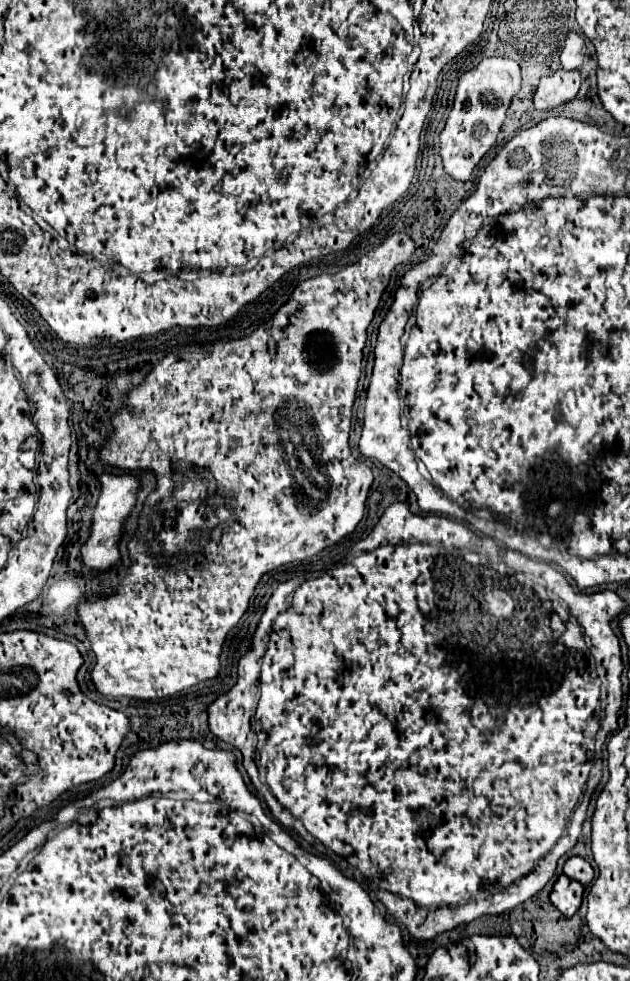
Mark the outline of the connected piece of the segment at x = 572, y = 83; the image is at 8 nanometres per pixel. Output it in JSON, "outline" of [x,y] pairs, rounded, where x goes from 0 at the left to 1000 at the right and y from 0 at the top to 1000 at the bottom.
{"outline":[[[881,71],[878,75],[868,75],[859,80],[852,94],[849,94],[849,110],[852,112],[875,112],[887,106],[897,106],[916,98],[922,80],[919,71]]]}

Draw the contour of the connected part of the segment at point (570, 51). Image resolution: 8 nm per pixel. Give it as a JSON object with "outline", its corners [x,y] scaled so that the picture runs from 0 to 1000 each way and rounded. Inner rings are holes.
{"outline":[[[903,31],[897,37],[897,45],[890,51],[894,69],[919,69],[929,59],[929,37]]]}

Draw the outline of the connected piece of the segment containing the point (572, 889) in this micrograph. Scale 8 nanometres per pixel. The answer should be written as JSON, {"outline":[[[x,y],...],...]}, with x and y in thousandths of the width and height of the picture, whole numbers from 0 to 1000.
{"outline":[[[890,891],[875,907],[875,919],[881,922],[881,926],[887,930],[894,930],[897,934],[910,934],[919,924],[922,924],[922,913],[925,913],[925,901],[916,897],[900,895],[897,891]]]}

